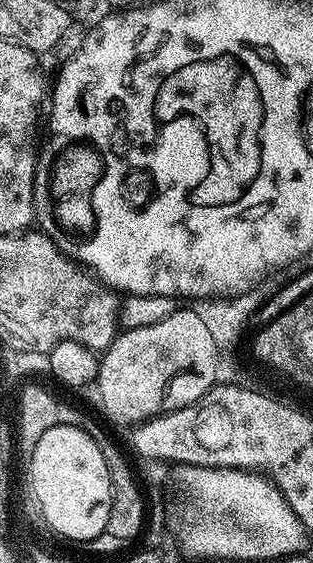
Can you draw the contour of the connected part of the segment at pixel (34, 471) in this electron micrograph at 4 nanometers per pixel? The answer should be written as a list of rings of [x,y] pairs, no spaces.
[[[55,425],[55,429],[47,429],[47,433],[39,437],[32,457],[27,460],[27,480],[37,491],[42,515],[54,536],[62,535],[65,539],[78,539],[79,542],[88,544],[105,532],[113,504],[113,482],[99,445],[82,426]]]

